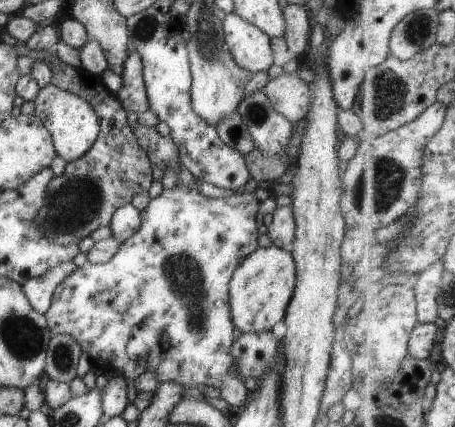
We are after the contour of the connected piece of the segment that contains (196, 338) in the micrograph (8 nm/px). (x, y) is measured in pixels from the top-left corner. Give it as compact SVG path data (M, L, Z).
M194 178L191 188L173 186L164 189L140 212L140 227L134 235L120 243L118 252L107 262L90 264L85 261L53 291L49 308L43 313L51 335L66 334L74 338L81 352L88 356L95 369L118 370L126 379L134 380L148 371L148 366L132 362L125 354L130 328L146 324L158 334L170 336L170 348L164 350L154 378L157 382L174 382L183 389L211 386L219 390L220 399L232 410L239 410L247 402L248 391L242 378L234 374L234 360L230 358L230 346L235 340L228 305L228 282L236 266L257 250L257 238L262 228L257 227L255 215L258 204L253 194L246 192L224 198L208 198L198 192L199 184Z

